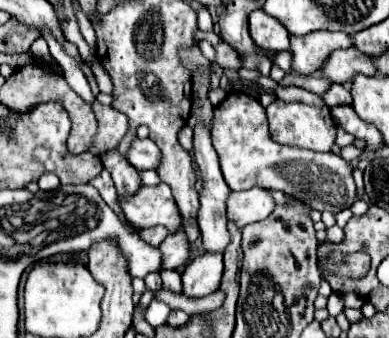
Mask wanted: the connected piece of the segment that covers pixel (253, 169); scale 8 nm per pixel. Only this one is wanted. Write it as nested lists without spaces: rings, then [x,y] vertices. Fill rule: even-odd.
[[[228,93],[214,109],[211,136],[223,177],[232,191],[252,187],[282,191],[292,199],[300,199],[310,209],[330,213],[348,209],[356,199],[356,185],[348,161],[334,153],[300,153],[296,147],[278,145],[270,139],[264,107],[246,93]]]

